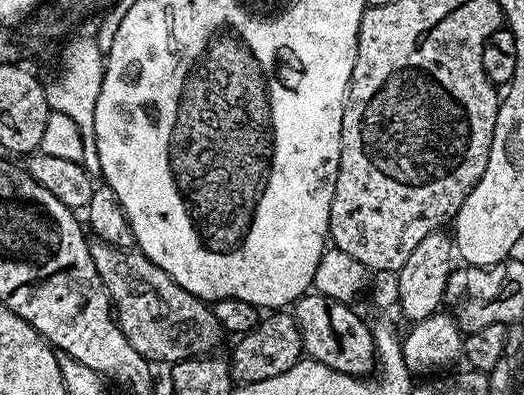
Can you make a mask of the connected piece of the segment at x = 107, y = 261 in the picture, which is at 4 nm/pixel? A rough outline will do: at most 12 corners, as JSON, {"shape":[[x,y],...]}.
{"shape":[[93,239],[115,321],[151,364],[209,355],[211,307],[141,251]]}

